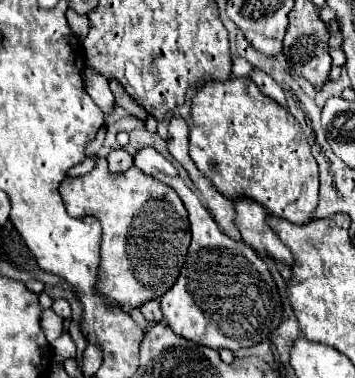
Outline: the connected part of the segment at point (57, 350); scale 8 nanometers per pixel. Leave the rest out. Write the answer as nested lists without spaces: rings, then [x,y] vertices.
[[[67,332],[61,334],[61,336],[51,344],[51,348],[53,348],[53,356],[55,356],[55,358],[61,358],[61,360],[75,358],[75,344],[73,344],[73,340],[71,340],[71,336],[69,336]]]

